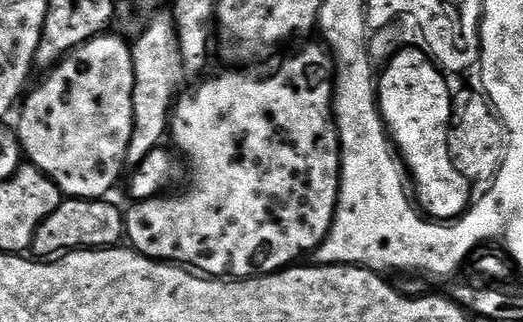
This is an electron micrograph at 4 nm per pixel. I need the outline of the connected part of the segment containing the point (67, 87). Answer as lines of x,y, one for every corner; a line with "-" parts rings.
114,34
97,35
84,41
84,45
68,52
57,65
41,76
42,80
34,88
29,88
17,112
19,115
16,132
21,154
33,166
40,168
62,190
63,196
72,199
101,199
109,196
109,191
117,185
122,171
124,175
128,141
132,141
134,124
134,66
130,52
131,44
125,43
120,36

